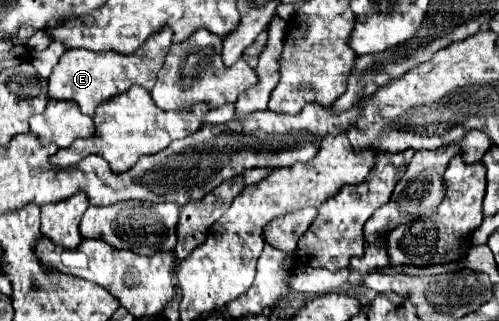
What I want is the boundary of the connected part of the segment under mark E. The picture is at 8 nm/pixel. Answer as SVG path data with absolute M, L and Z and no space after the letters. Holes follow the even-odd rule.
M162 28L162 32L156 32L156 36L150 36L150 40L146 40L144 46L130 56L114 52L114 50L106 50L106 52L92 52L92 50L82 50L82 48L68 50L50 74L48 96L54 100L72 100L80 106L80 110L84 114L94 116L98 106L102 106L110 98L126 92L134 84L140 84L146 90L150 90L164 64L170 44L172 44L172 32L168 28ZM144 72L148 72L148 74L144 74Z

